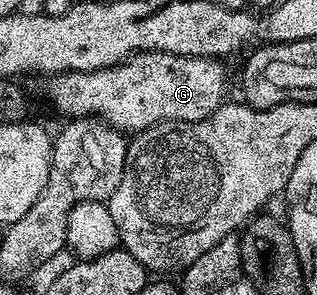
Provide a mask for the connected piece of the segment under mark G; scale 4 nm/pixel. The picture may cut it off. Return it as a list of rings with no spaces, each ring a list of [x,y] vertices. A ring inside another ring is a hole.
[[[140,52],[121,64],[96,72],[60,72],[47,84],[47,96],[63,118],[93,116],[124,134],[138,134],[166,120],[197,122],[207,120],[228,99],[227,72],[220,59],[209,56],[178,56],[168,52]]]

